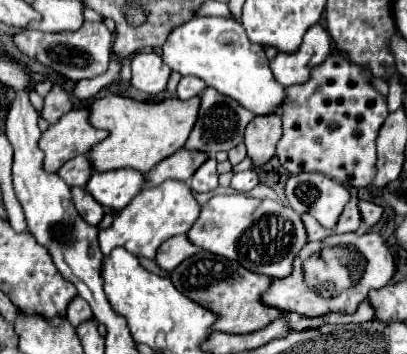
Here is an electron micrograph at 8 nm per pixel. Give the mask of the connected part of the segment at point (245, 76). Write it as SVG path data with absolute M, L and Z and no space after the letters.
M192 17L170 31L160 47L160 55L172 71L180 75L194 75L206 81L206 85L240 101L240 105L256 115L280 113L278 107L284 101L284 87L274 79L262 45L252 43L244 25L236 19Z

